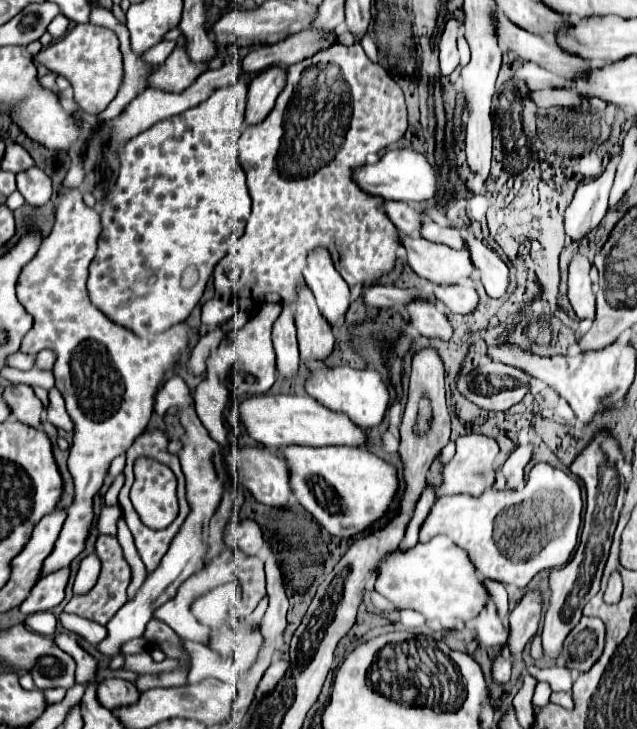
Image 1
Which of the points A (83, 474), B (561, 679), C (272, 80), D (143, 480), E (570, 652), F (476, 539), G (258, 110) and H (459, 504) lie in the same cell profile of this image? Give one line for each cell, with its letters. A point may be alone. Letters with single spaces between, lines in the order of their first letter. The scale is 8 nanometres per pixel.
A
B
C G
D
E
F H

